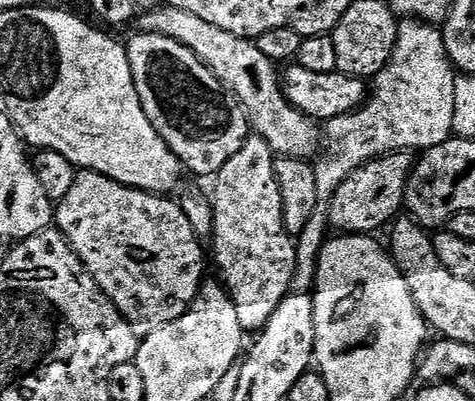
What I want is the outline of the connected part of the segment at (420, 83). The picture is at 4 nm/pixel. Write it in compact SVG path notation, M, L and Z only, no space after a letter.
M402 20L397 27L395 51L372 82L365 104L354 113L324 122L323 137L327 142L325 158L323 153L315 165L319 199L315 215L311 215L311 223L307 223L307 227L303 227L303 231L295 238L297 258L293 289L296 292L310 292L317 280L317 260L325 246L326 233L329 232L329 200L335 195L339 183L351 175L351 171L386 153L424 151L439 147L439 143L454 136L457 79L458 74L447 55L444 32L431 23Z

